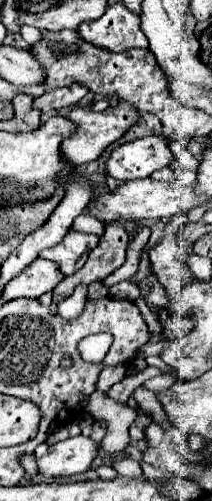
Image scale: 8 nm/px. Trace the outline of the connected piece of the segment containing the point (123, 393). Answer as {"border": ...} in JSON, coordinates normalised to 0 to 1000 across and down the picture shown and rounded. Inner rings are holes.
{"border":[[[689,735],[689,739],[670,739],[670,743],[651,743],[642,750],[594,750],[585,758],[566,758],[557,766],[538,766],[500,786],[519,790],[519,794],[538,794],[547,802],[604,802],[604,794],[623,790],[623,782],[679,762],[679,758],[698,758],[698,754],[717,754],[717,750],[745,750],[745,747],[764,747],[745,735]]]}

